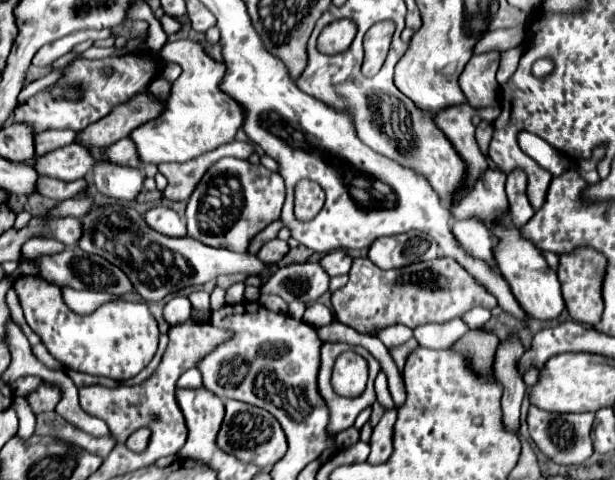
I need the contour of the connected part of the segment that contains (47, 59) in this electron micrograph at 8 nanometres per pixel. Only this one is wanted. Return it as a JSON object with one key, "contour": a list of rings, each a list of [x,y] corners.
{"contour":[[[101,29],[101,31],[77,31],[77,33],[71,33],[67,37],[61,37],[45,47],[41,47],[41,51],[37,51],[37,55],[33,57],[33,65],[37,67],[49,67],[55,59],[59,59],[61,55],[69,53],[77,43],[85,41],[85,39],[91,39],[91,41],[97,41],[97,39],[105,39],[114,36],[113,29]]]}

